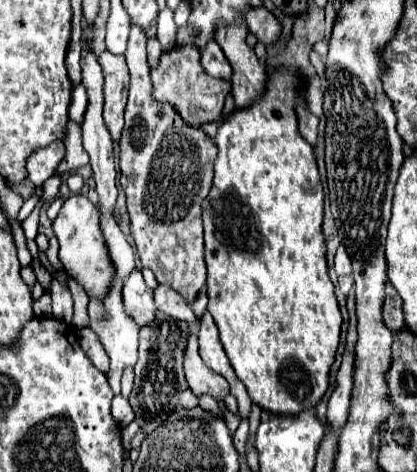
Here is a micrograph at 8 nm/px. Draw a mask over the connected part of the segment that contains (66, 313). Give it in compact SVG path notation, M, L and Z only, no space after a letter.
M50 275L50 295L52 295L52 315L58 321L72 323L72 295L64 283Z

